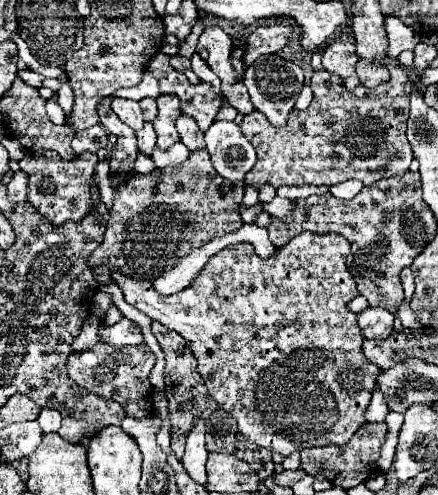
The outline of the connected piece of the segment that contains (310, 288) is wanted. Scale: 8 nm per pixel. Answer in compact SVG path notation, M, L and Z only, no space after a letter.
M303 232L297 238L293 238L287 246L279 248L273 254L273 258L267 258L267 260L257 258L257 254L253 254L251 246L245 246L245 244L227 246L225 250L221 250L219 254L209 258L209 262L205 264L205 268L193 280L191 286L187 286L185 290L181 290L181 292L177 292L177 294L169 296L169 298L161 298L161 294L157 294L153 290L151 282L147 282L147 280L131 280L129 276L125 276L119 270L111 270L111 278L123 290L125 300L131 306L135 306L143 314L147 314L151 320L159 320L165 328L179 332L187 340L189 348L193 350L195 358L199 362L199 374L205 380L205 386L209 388L209 394L215 398L215 402L225 412L229 412L237 420L241 434L247 436L251 442L255 442L255 444L259 444L259 446L263 446L263 448L267 448L271 452L277 452L281 456L289 456L289 454L301 452L305 448L327 446L327 444L335 444L335 446L347 444L353 438L353 434L365 424L365 410L367 410L367 406L371 402L371 394L373 394L373 388L375 388L375 382L377 382L379 368L363 356L363 350L361 350L363 336L361 336L361 330L357 326L357 316L347 308L349 300L353 300L357 296L357 284L355 284L353 276L349 274L349 270L345 266L347 254L349 254L349 242L343 236L339 236L339 234L323 234L323 236L319 236L319 234Z

